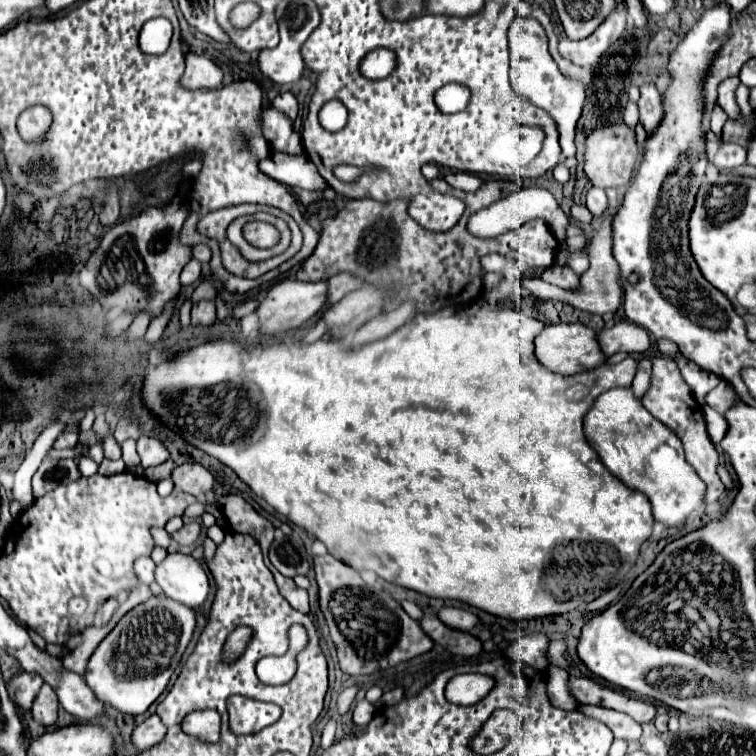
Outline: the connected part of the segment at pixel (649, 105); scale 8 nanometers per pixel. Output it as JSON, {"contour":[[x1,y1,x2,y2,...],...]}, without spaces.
{"contour":[[643,84,641,86,641,98,637,104,639,104,639,122,645,128,647,136,651,136,663,120,661,94,657,92,657,88,653,84]]}

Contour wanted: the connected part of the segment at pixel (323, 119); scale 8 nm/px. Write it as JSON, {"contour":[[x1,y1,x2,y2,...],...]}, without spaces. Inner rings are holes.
{"contour":[[331,100,327,102,321,112,319,112,319,122,331,130,337,132,339,128,343,128,343,124,347,122,347,108,343,108,343,104,339,100]]}

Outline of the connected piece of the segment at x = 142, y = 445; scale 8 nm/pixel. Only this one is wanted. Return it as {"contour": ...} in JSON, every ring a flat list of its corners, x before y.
{"contour":[[141,434,137,440,137,454,141,458,143,468,163,464,169,458,167,448,157,438,147,438,145,434]]}

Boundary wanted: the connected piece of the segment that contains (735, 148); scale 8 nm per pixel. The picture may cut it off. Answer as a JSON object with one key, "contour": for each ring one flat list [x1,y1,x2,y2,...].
{"contour":[[725,142,719,152,715,154,713,158,713,164,719,168,719,170,727,170,727,168,737,168,741,164,745,164,745,154,747,150,739,144,733,144,733,142]]}

